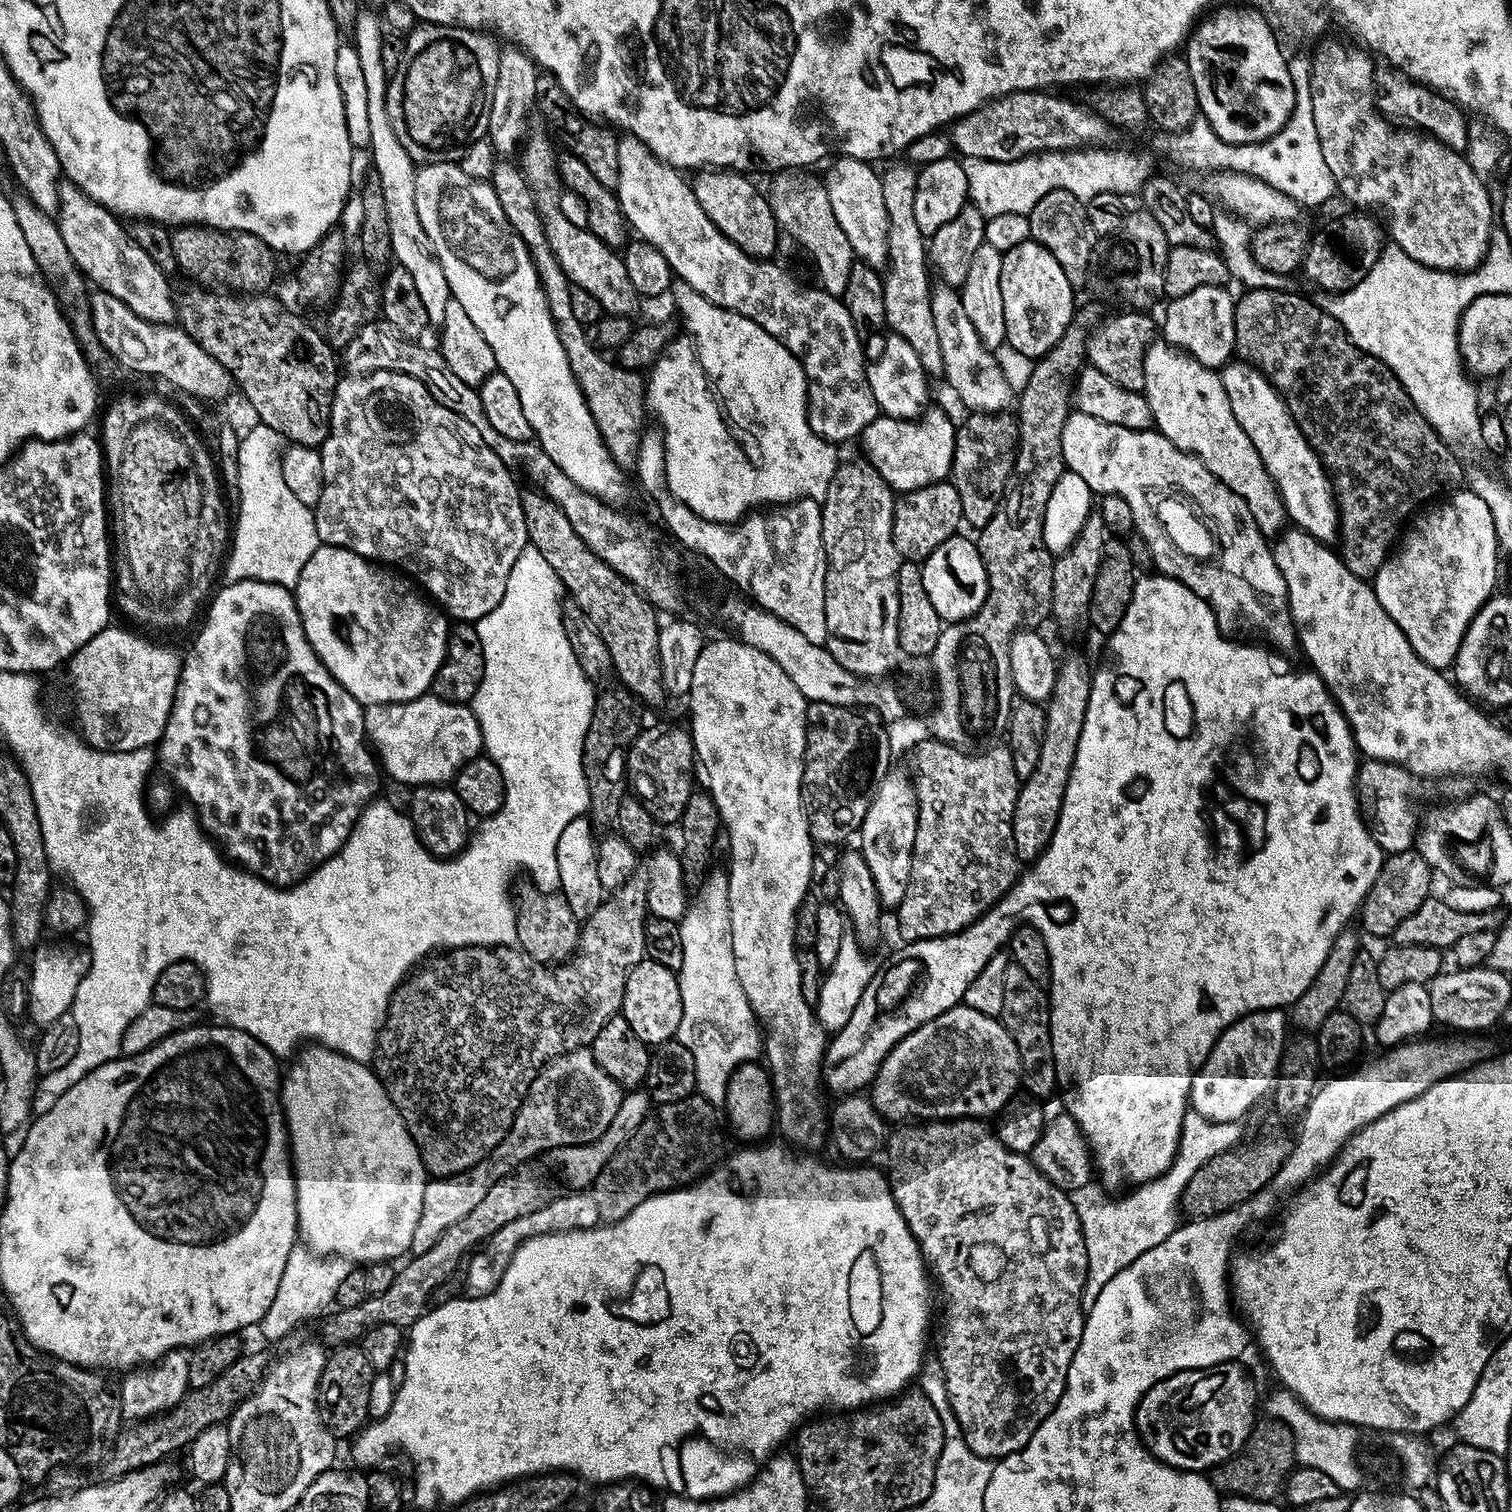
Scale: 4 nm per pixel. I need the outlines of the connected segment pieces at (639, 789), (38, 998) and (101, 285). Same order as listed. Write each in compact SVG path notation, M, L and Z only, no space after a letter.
M652 724L641 727L640 733L634 738L634 742L628 747L628 771L626 773L626 784L631 795L637 796L650 810L657 825L672 824L679 825L682 818L682 810L686 810L686 802L690 802L690 794L694 790L692 784L692 764L694 768L694 757L696 748L692 745L692 733L687 727L679 728L676 724Z
M52 938L52 940L47 944L47 942L41 942L36 945L35 948L31 949L30 956L32 956L32 964L30 963L30 971L28 973L28 995L26 997L26 1016L29 1016L34 1023L37 1024L37 1029L43 1030L49 1028L54 1022L58 1022L58 1018L62 1018L62 1014L72 1011L72 1003L76 1001L76 995L78 994L78 986L82 982L82 978L88 973L88 968L92 965L92 952L88 949L87 943L80 942L80 944L75 944L75 939L72 938Z
M67 182L61 183L58 227L62 241L66 242L66 247L73 256L77 269L88 280L92 279L99 291L126 302L126 306L130 306L130 310L134 310L134 314L138 314L138 318L149 320L152 324L172 324L178 316L178 304L174 299L174 292L172 296L172 288L168 285L167 278L164 277L167 276L165 269L159 268L150 258L150 254L146 254L146 250L142 250L142 246L138 246L132 241L129 229L125 225L123 228L119 223L123 224L108 209L94 203L78 186Z

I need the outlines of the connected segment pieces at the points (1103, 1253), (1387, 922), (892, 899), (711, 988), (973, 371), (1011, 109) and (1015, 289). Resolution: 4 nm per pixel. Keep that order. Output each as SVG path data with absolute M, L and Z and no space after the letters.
M1189 1110L1183 1118L1175 1160L1158 1178L1133 1187L1118 1200L1112 1198L1113 1195L1103 1185L1094 1182L1069 1193L1079 1225L1082 1226L1083 1241L1086 1242L1087 1278L1081 1296L1082 1305L1086 1308L1093 1305L1104 1286L1116 1274L1176 1231L1180 1222L1180 1198L1186 1184L1210 1158L1241 1143L1241 1126L1239 1121L1216 1123Z
M1417 850L1391 853L1380 867L1378 878L1374 878L1374 886L1370 886L1360 906L1358 921L1361 926L1372 936L1391 937L1405 918L1410 918L1410 914L1414 914L1422 902L1429 900L1432 871Z
M889 770L886 778L882 778L874 802L870 802L870 810L866 810L866 818L858 829L858 850L866 858L866 866L870 866L870 874L874 874L880 903L892 910L899 909L902 898L906 898L906 886L912 881L912 851L918 826L913 777L907 771L896 771Z
M712 870L706 879L700 897L687 905L678 921L682 934L682 966L678 973L682 1022L678 1022L674 1038L694 1054L696 1092L720 1106L728 1099L728 1079L741 1064L753 1063L761 1055L762 1029L738 982L738 970L734 970L728 873Z
M943 282L935 283L930 293L932 316L938 330L938 337L943 340L942 360L944 362L943 377L956 391L956 396L972 412L1000 414L1008 403L1013 403L1014 388L1008 385L1000 364L995 360L993 349L987 348L978 338L978 330L974 330L974 322L966 314L960 292Z
M1051 91L1012 92L989 100L951 125L952 147L961 157L1014 162L1041 152L1071 152L1111 145L1114 129L1091 107L1075 104Z
M1029 238L1014 246L1002 255L1002 314L1006 318L1006 334L1004 339L1007 347L1012 347L1020 356L1039 358L1047 356L1057 342L1066 334L1066 326L1070 326L1073 315L1078 307L1072 301L1074 289L1066 278L1062 266L1058 266L1058 258L1050 254L1042 245Z

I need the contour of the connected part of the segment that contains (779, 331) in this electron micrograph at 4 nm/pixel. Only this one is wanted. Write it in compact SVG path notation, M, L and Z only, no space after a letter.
M624 134L616 140L616 182L614 191L620 200L620 209L624 212L624 219L631 231L639 239L650 242L658 250L662 250L662 258L670 262L673 273L683 283L689 284L698 294L702 294L710 302L722 306L726 310L734 310L762 326L790 354L798 358L804 367L808 379L808 421L814 430L828 443L837 446L843 445L843 440L852 440L859 437L874 422L881 410L875 402L868 381L864 348L860 345L862 333L856 329L850 318L850 310L846 310L843 299L839 296L826 294L819 286L807 288L799 284L784 268L779 268L776 262L756 260L747 256L730 238L726 238L710 222L706 210L698 206L693 185L683 180L677 169L662 162L644 145L641 140Z

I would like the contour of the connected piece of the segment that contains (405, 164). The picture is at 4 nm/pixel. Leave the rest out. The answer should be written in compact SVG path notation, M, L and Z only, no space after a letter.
M369 8L361 9L356 16L352 29L352 42L361 59L362 75L365 77L366 94L369 99L370 142L367 151L372 152L374 174L380 180L382 194L386 198L386 218L390 222L390 242L395 263L405 268L414 278L414 287L422 298L422 306L426 306L428 323L432 326L443 325L446 318L446 306L452 300L452 291L446 282L446 274L426 238L426 230L418 218L418 202L414 200L414 184L416 182L415 160L406 154L406 146L398 142L398 134L394 134L394 126L390 124L389 111L386 110L386 94L388 93L389 75L384 64L384 24L381 17Z

